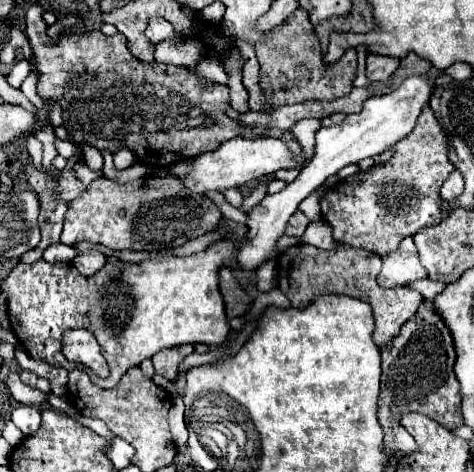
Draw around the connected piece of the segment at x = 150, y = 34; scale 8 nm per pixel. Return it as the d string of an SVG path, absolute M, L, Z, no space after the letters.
M152 17L149 19L145 35L153 44L169 40L174 37L173 26L161 17Z

